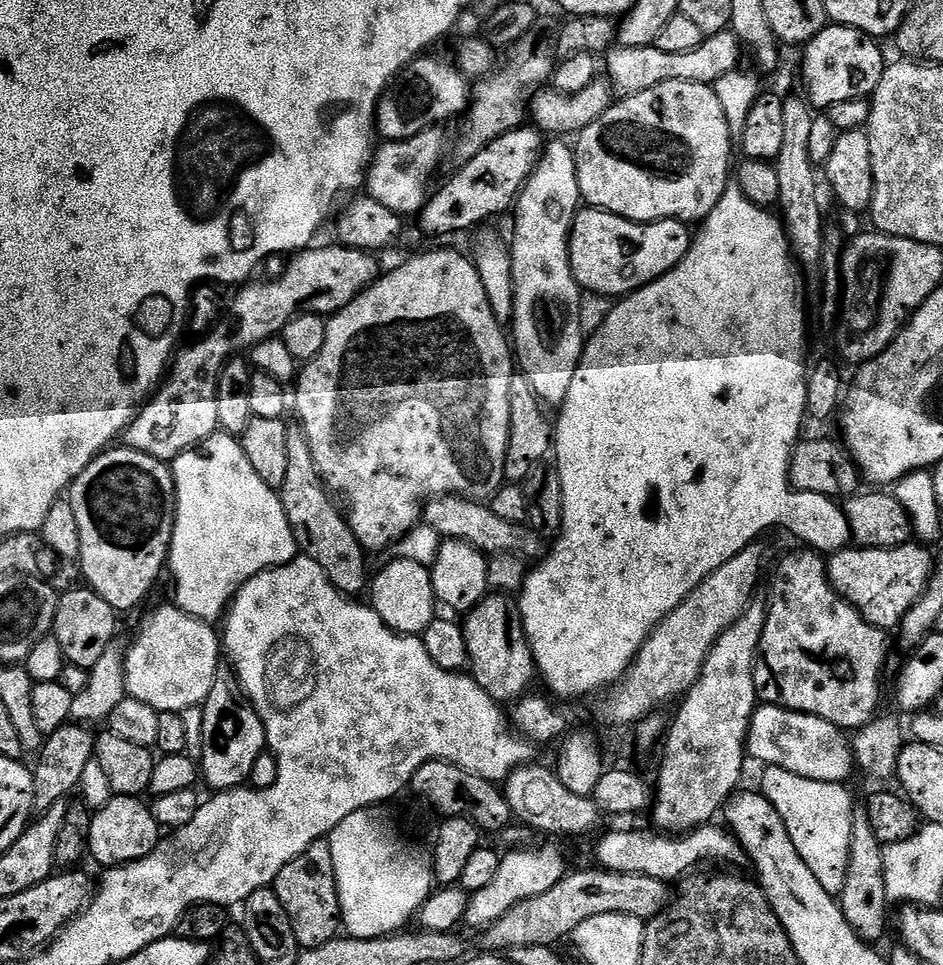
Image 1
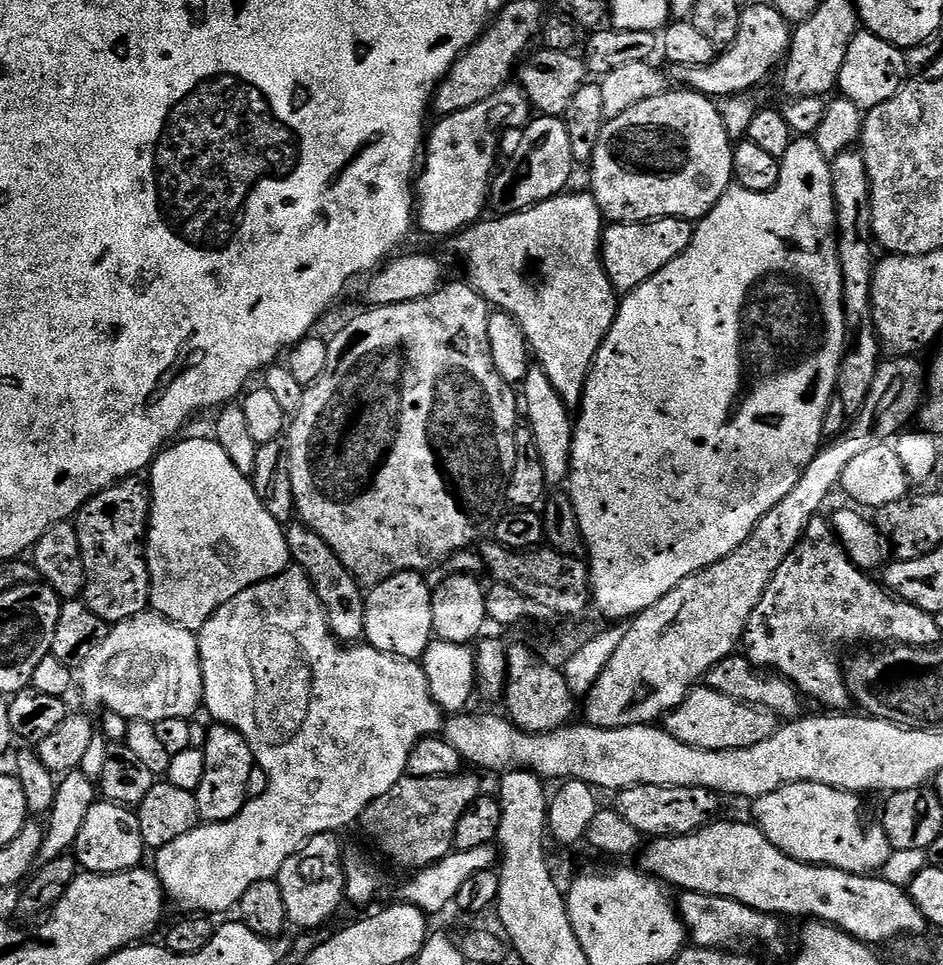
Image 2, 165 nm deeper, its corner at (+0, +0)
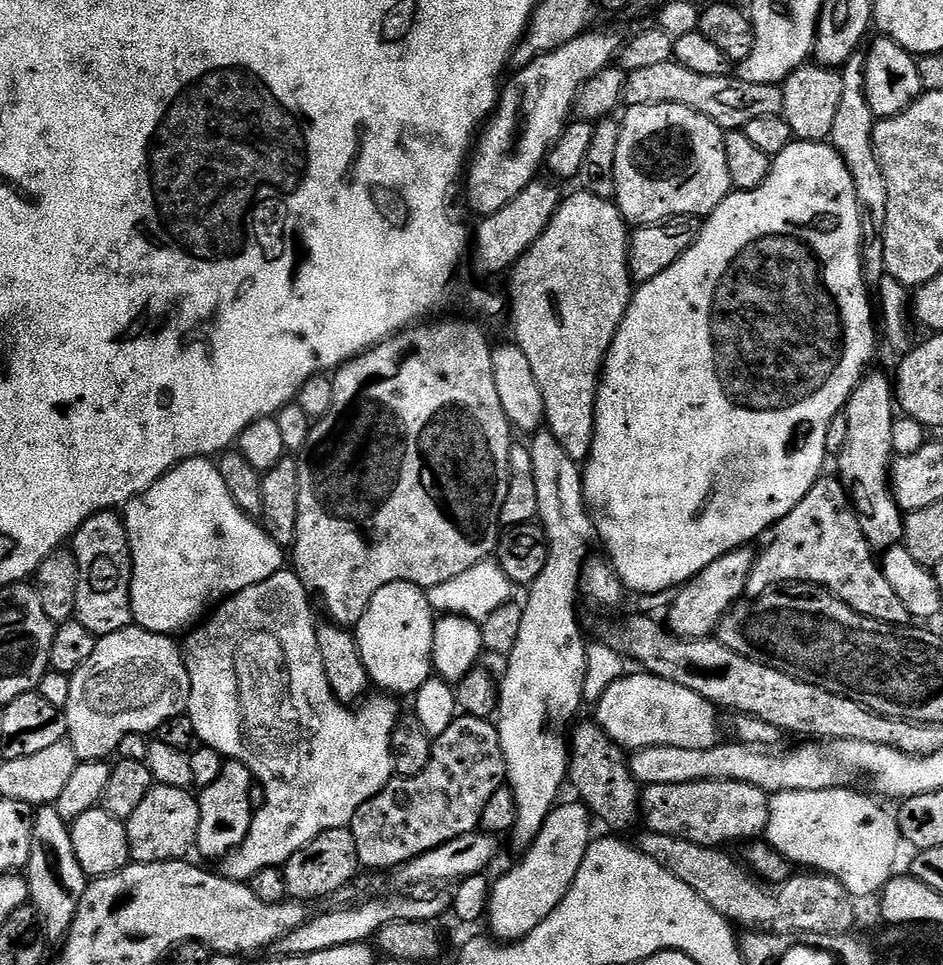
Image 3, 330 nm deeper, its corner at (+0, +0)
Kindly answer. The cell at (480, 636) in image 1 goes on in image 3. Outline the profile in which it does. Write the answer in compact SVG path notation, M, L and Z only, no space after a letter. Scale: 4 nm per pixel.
M595 722L580 724L576 733L570 736L570 759L568 762L568 779L570 788L577 792L585 808L597 821L600 820L608 828L632 828L642 816L642 788L632 777L629 757L625 749L614 743Z

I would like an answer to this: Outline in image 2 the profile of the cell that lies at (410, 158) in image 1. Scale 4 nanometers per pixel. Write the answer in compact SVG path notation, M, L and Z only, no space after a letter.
M505 86L486 102L470 106L461 112L437 119L426 136L426 147L422 152L422 167L414 180L414 220L428 236L451 238L469 224L475 224L485 215L484 207L490 204L490 189L497 171L496 128L523 129L530 119L530 103L519 86Z

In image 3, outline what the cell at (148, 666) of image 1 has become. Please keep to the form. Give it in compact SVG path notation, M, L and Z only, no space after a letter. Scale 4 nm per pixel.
M129 626L120 632L99 637L90 662L70 676L70 698L62 710L68 719L67 743L76 752L80 762L89 760L107 761L115 753L122 738L130 734L152 734L163 720L185 715L190 698L190 674L184 665L184 653L171 635L162 632L147 632L139 626Z

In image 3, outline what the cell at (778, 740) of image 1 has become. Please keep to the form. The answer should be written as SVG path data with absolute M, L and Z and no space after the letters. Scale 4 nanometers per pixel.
M636 670L633 676L631 676L631 674L625 674L620 679L614 681L605 693L602 694L600 700L594 704L594 710L596 710L596 716L594 716L595 723L600 725L600 729L603 730L614 743L620 745L620 747L625 750L639 750L642 748L654 748L656 746L678 746L678 750L710 750L716 747L718 743L718 737L716 737L716 715L718 715L718 709L716 705L710 703L706 698L694 694L694 690L686 690L686 686L678 686L666 678L658 678L654 674L643 670Z

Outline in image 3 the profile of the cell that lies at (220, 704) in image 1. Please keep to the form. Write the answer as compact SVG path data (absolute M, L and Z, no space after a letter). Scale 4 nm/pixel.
M228 760L222 766L222 774L210 786L206 786L199 793L200 821L198 822L198 834L196 835L197 853L201 852L208 860L223 861L231 852L237 851L240 844L248 837L248 831L252 825L254 815L254 803L252 804L252 784L254 788L254 777L252 771L242 762Z

